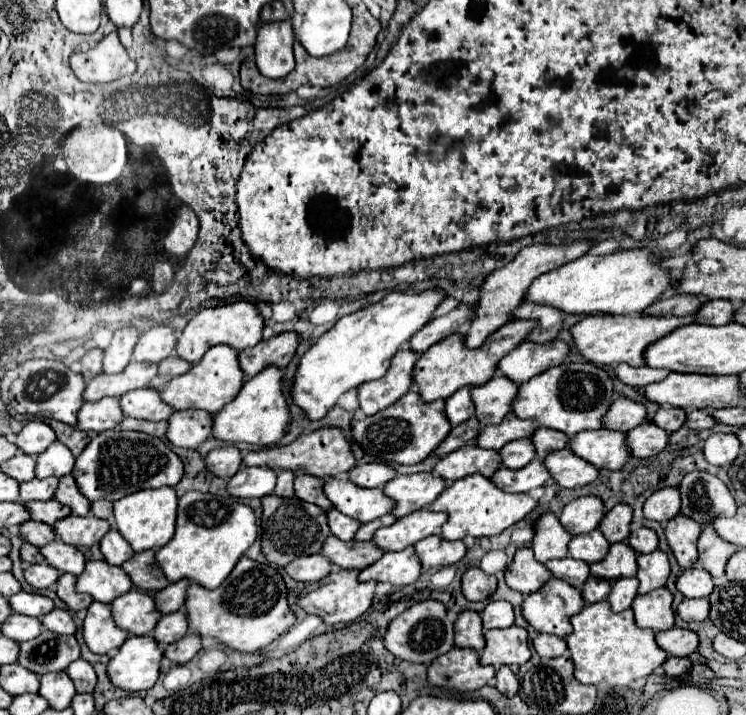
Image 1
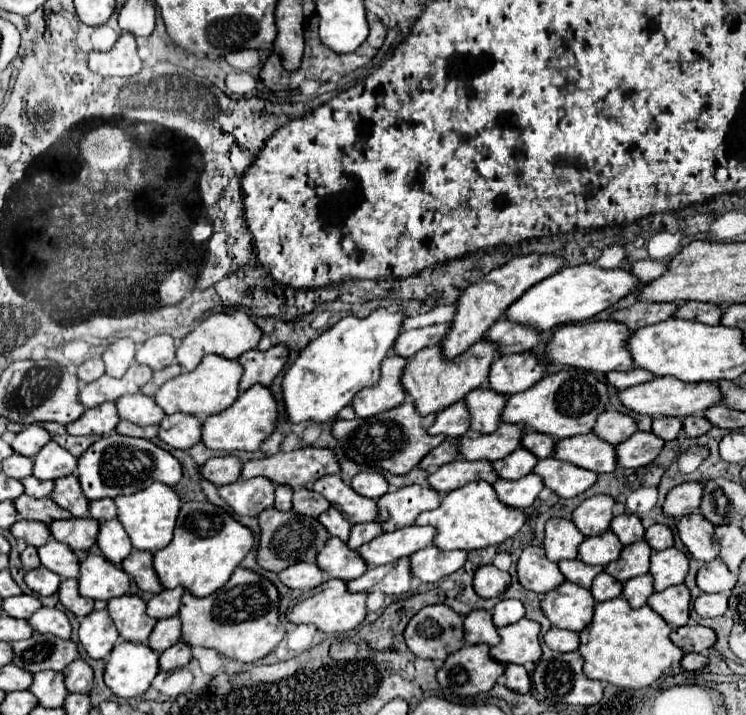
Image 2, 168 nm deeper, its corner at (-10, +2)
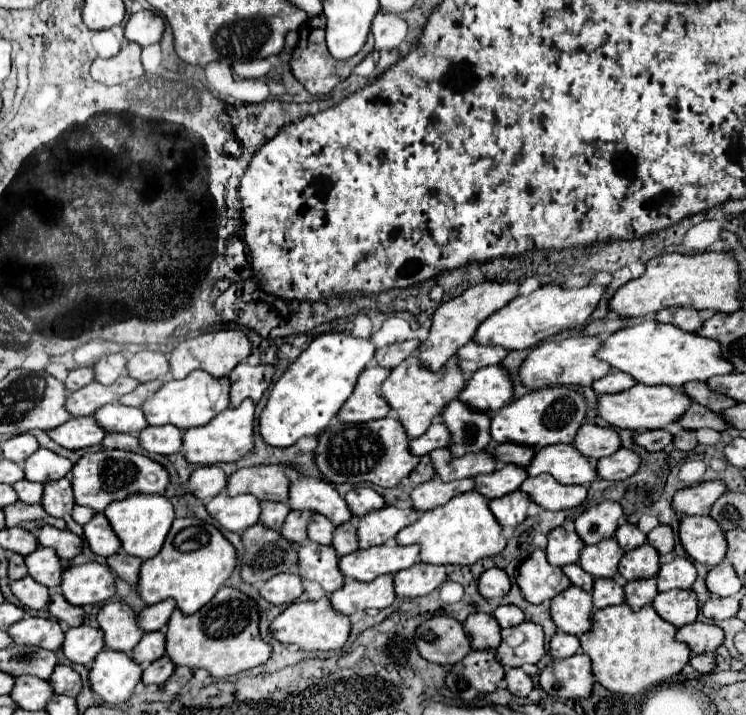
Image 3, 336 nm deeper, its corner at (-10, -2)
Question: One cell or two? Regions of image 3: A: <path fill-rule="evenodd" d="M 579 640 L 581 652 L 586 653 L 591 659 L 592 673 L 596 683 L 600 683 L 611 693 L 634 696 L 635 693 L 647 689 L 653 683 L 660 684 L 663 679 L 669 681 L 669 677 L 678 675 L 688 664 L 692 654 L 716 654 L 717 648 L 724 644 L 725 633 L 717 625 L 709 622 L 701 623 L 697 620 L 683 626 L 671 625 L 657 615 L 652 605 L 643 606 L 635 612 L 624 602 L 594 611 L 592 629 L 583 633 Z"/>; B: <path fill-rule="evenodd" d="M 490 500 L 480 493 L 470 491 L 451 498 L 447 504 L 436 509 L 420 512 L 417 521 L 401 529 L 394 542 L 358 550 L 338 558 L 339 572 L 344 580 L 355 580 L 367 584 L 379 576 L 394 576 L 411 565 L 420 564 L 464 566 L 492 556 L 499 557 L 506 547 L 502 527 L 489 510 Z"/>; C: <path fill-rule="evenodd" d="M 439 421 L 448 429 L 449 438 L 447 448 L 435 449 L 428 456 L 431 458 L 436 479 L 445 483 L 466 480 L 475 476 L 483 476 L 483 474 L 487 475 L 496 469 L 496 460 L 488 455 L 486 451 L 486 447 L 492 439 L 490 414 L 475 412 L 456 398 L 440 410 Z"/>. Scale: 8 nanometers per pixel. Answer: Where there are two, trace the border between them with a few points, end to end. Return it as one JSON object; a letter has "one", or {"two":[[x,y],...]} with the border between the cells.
{"A":{"two":[[678,626],[675,637],[684,642],[692,653]]},"B":{"two":[[393,542],[399,545],[414,544],[419,549],[419,561]]},"C":{"two":[[447,448],[457,458],[468,452],[485,450]]}}

